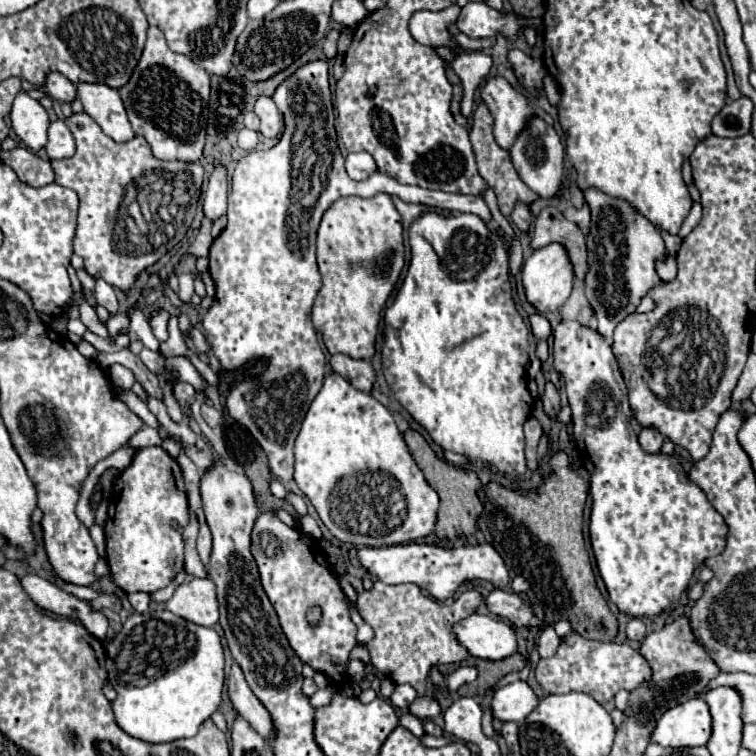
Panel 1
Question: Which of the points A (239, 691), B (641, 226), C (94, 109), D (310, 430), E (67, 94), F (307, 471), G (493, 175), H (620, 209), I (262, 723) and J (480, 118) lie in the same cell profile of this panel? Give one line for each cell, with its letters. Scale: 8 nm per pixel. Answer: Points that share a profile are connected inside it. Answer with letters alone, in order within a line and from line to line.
A I
B H
C
D F
E
G J

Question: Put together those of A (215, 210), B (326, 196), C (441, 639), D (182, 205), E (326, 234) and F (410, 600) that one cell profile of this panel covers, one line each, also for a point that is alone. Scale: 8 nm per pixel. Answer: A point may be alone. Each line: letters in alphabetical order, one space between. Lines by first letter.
A
B
C F
D
E

